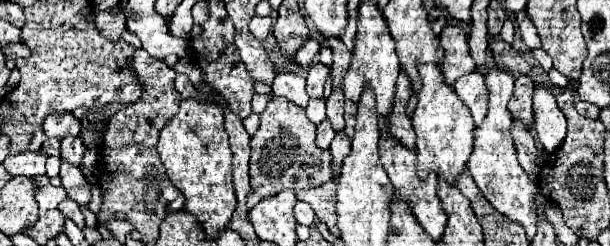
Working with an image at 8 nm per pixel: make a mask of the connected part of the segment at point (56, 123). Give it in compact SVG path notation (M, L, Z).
M56 114L48 116L44 120L44 132L50 138L66 138L66 136L78 136L80 134L80 122L74 114Z

